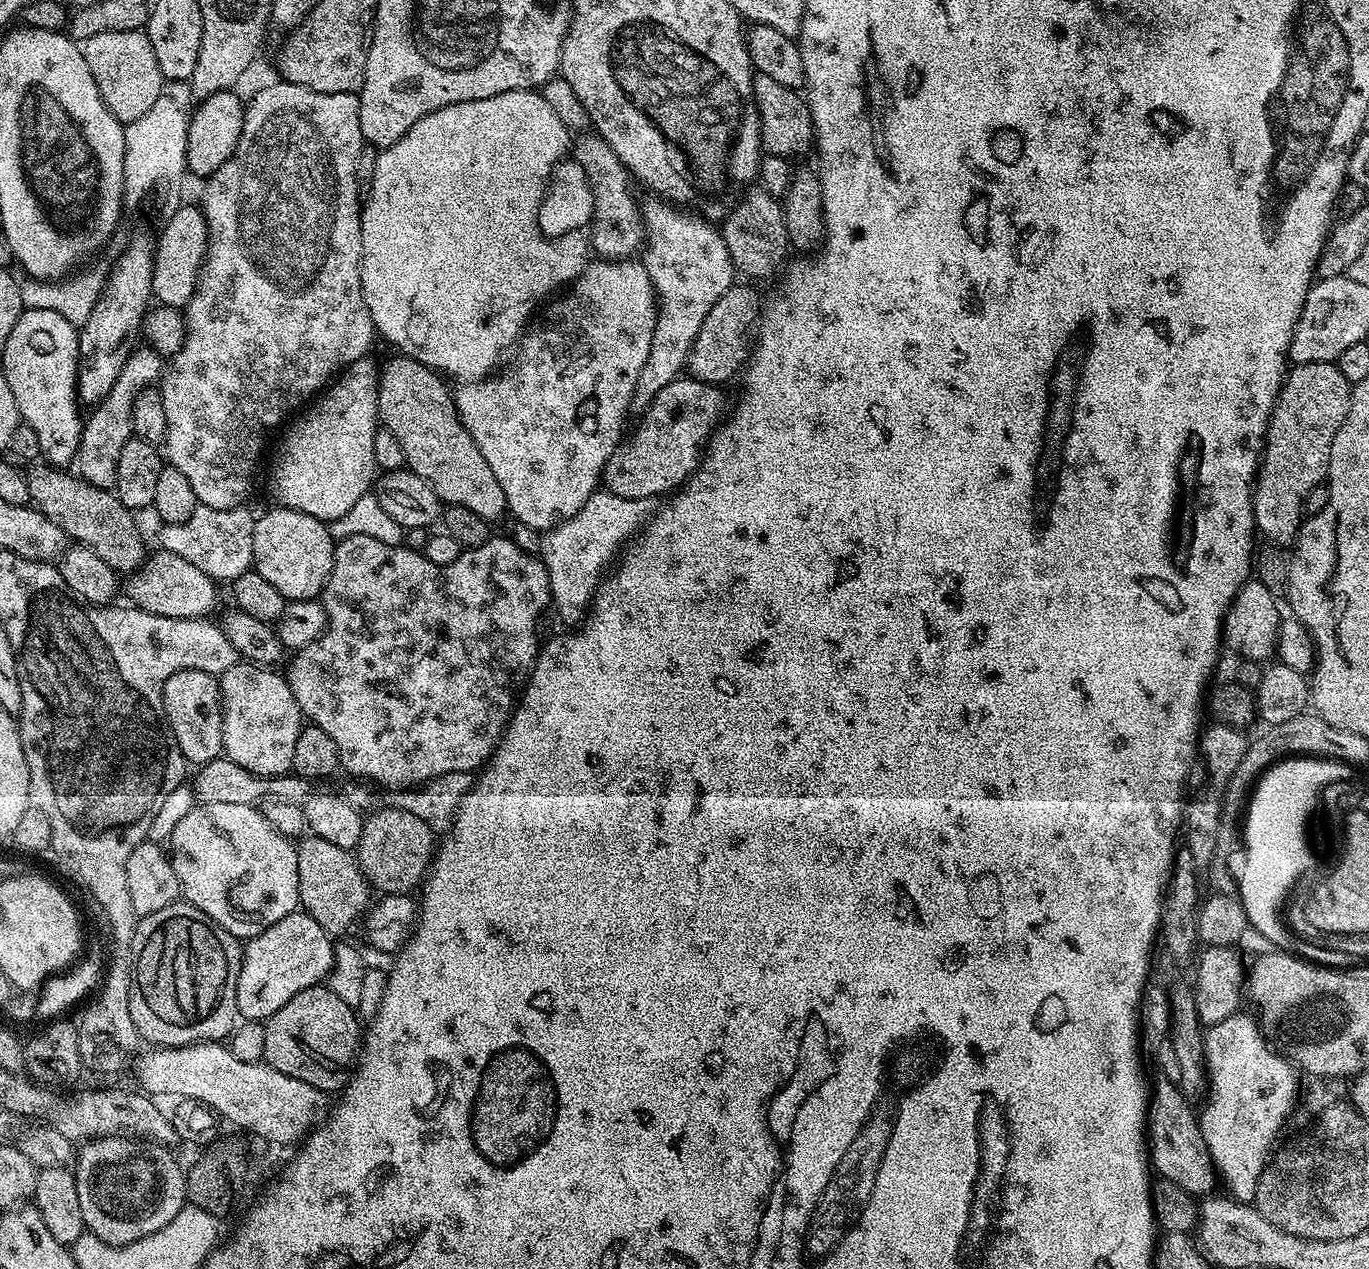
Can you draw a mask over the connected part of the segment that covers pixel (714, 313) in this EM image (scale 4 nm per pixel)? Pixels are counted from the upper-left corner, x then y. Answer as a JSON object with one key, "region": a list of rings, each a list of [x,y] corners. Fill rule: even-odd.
{"region":[[[733,283],[732,287],[726,290],[726,294],[722,294],[722,298],[714,302],[710,314],[706,314],[706,322],[702,322],[702,330],[698,330],[688,355],[687,375],[693,380],[701,380],[717,386],[727,385],[727,380],[732,380],[735,376],[737,379],[750,359],[750,353],[754,347],[754,329],[757,327],[761,311],[762,299],[760,300],[759,294],[748,284]]]}

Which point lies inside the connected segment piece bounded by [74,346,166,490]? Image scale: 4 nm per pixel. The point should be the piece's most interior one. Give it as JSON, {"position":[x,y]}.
{"position":[102,436]}

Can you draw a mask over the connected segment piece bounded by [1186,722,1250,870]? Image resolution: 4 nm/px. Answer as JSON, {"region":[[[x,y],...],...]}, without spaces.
{"region":[[[1217,722],[1210,724],[1209,728],[1207,725],[1201,731],[1198,741],[1199,759],[1205,760],[1204,781],[1200,784],[1200,793],[1193,800],[1191,797],[1186,804],[1186,836],[1187,832],[1189,836],[1186,851],[1200,870],[1211,869],[1218,846],[1218,826],[1224,813],[1224,791],[1250,743],[1249,737],[1244,737],[1241,729]]]}

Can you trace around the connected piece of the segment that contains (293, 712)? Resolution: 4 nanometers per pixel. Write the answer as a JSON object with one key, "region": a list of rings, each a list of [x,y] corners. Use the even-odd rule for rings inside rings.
{"region":[[[238,662],[224,675],[219,677],[220,701],[224,711],[222,722],[223,755],[229,760],[238,762],[238,766],[246,766],[259,776],[286,776],[292,772],[294,746],[298,743],[298,734],[302,727],[302,713],[294,694],[290,690],[287,679],[280,676],[268,666],[261,666],[251,662]]]}

